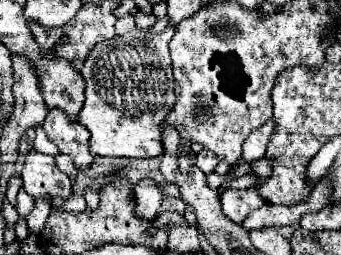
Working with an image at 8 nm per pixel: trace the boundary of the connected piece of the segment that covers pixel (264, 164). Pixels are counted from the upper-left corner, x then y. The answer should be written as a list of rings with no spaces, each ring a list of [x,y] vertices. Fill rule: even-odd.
[[[265,157],[257,159],[255,163],[251,163],[251,171],[249,173],[257,177],[257,183],[255,183],[255,189],[257,189],[263,181],[267,181],[267,177],[271,173],[271,165],[269,165],[269,161],[265,161]]]

